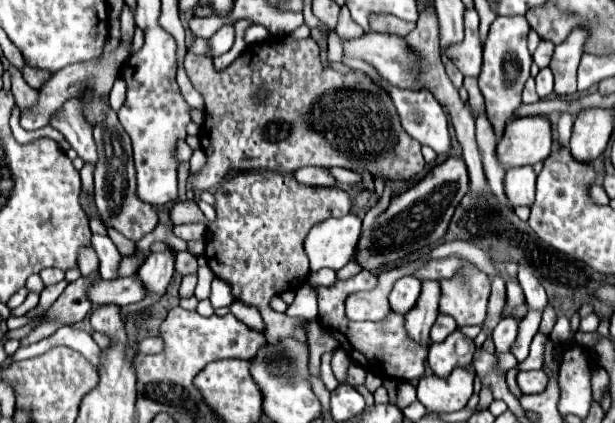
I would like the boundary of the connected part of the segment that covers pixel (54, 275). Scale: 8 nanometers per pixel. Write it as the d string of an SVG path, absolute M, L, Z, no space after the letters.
M45 268L45 270L39 272L39 276L41 276L41 280L43 280L45 286L51 286L51 284L61 282L65 278L65 272L59 270L59 268Z

